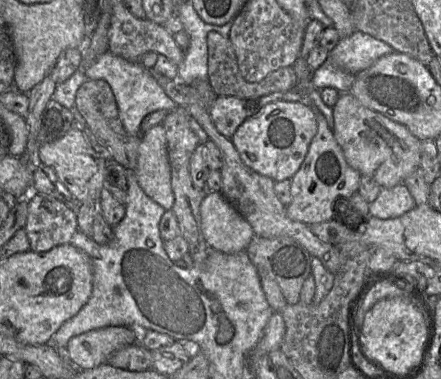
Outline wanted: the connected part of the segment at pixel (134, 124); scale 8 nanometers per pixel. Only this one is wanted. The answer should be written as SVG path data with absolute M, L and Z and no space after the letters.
M108 50L87 67L85 75L87 80L101 79L109 84L125 130L132 136L139 136L141 134L140 124L145 116L158 110L171 112L177 107L177 104L158 84L152 72L153 70L146 69L140 63L125 60Z

